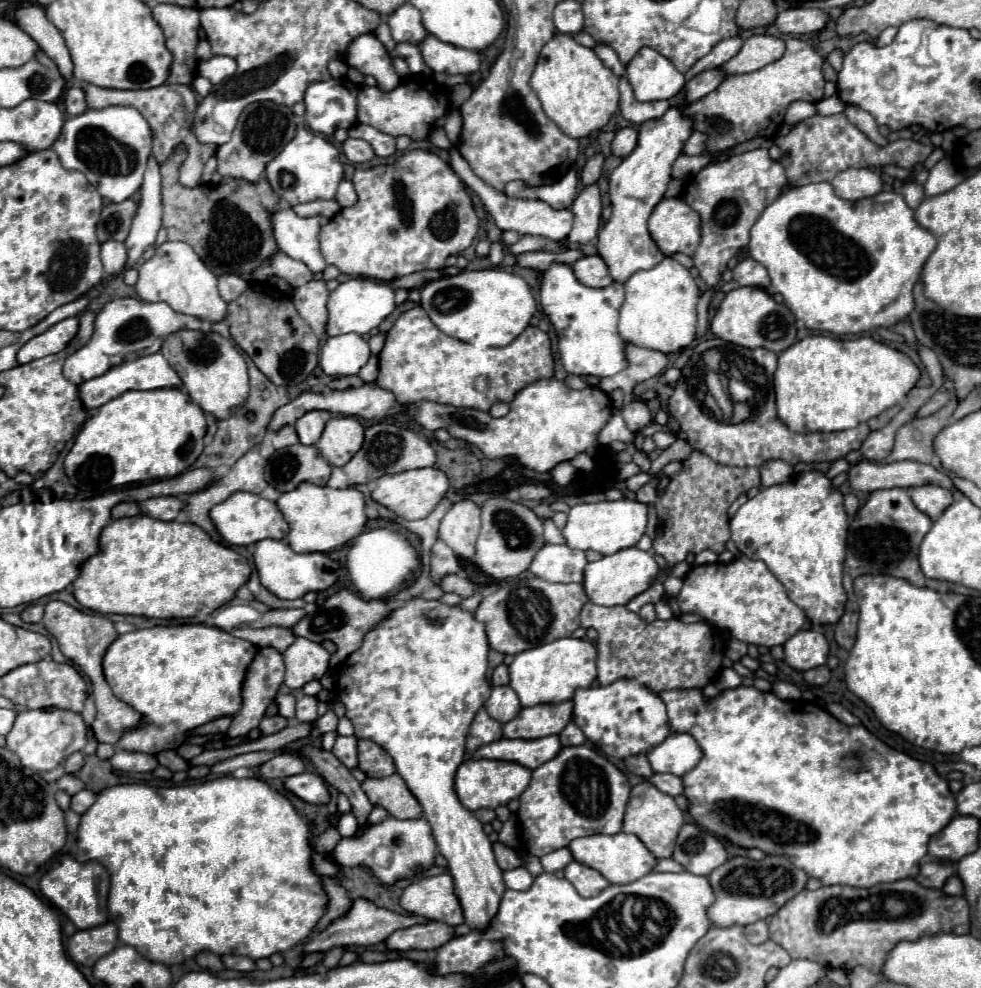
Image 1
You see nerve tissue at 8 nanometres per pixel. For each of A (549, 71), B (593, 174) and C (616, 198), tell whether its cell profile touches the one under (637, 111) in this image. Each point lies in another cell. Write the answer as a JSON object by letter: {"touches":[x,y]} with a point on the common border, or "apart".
{"A":{"touches":[619,96]},"B":"apart","C":{"touches":[656,117]}}

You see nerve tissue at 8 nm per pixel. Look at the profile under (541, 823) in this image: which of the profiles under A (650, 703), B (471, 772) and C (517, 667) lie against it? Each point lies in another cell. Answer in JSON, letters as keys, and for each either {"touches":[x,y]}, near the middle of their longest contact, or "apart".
{"A":{"touches":[600,751]},"B":{"touches":[527,786]},"C":"apart"}

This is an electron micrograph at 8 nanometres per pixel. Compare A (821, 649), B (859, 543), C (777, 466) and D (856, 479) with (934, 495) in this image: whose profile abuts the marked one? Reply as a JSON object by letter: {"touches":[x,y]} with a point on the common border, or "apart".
{"A":"apart","B":{"touches":[917,507]},"C":"apart","D":{"touches":[935,485]}}

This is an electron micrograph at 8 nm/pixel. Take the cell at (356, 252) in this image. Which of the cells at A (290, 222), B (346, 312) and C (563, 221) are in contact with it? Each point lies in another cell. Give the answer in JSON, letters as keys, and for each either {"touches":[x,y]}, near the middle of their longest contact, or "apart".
{"A":{"touches":[319,242]},"B":{"touches":[371,278]},"C":{"touches":[459,177]}}

